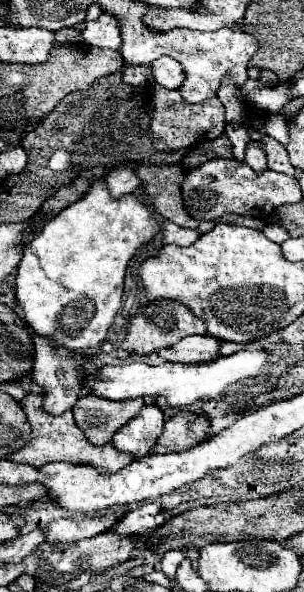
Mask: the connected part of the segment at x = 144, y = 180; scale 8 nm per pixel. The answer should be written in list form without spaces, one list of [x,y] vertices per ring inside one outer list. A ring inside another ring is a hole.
[[[139,165],[135,169],[137,177],[141,179],[143,197],[147,199],[149,207],[163,215],[163,219],[177,223],[179,227],[195,229],[199,233],[209,231],[215,223],[195,223],[185,211],[181,201],[181,183],[183,183],[183,169],[181,165],[163,165],[163,167],[147,167]]]

